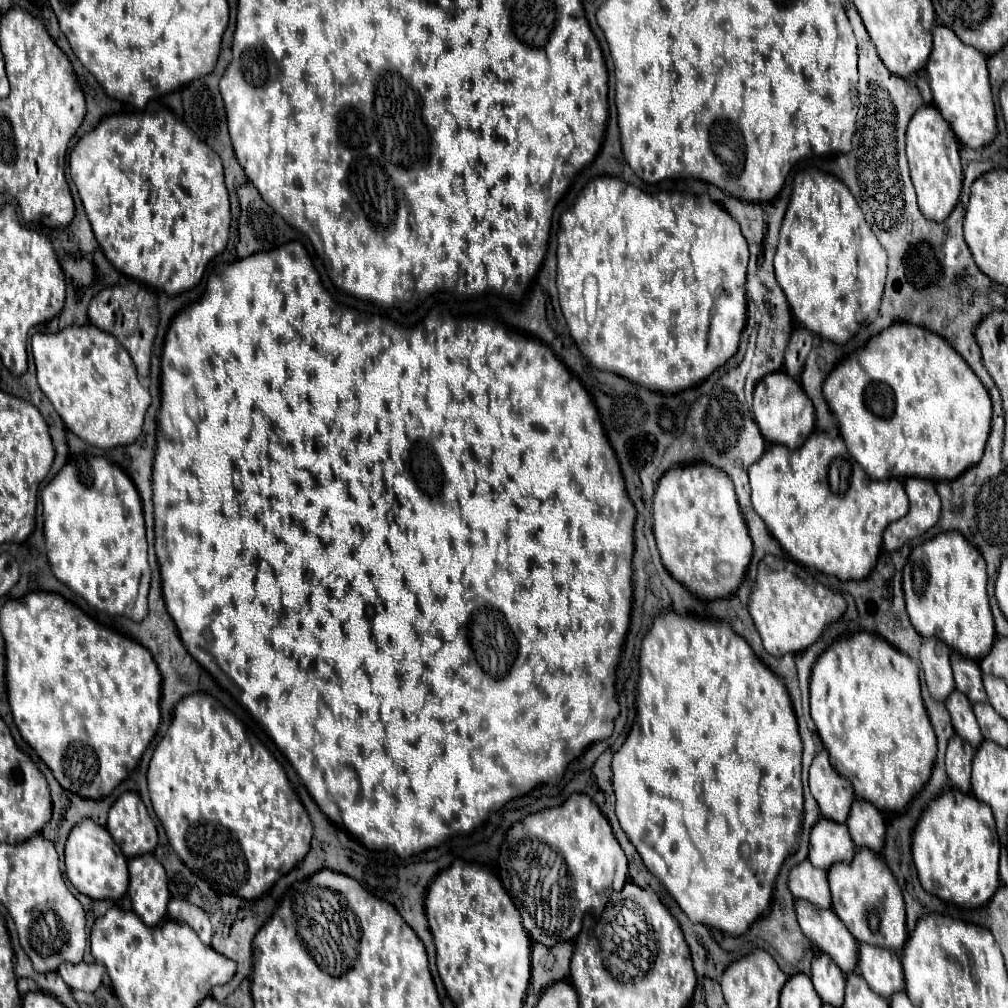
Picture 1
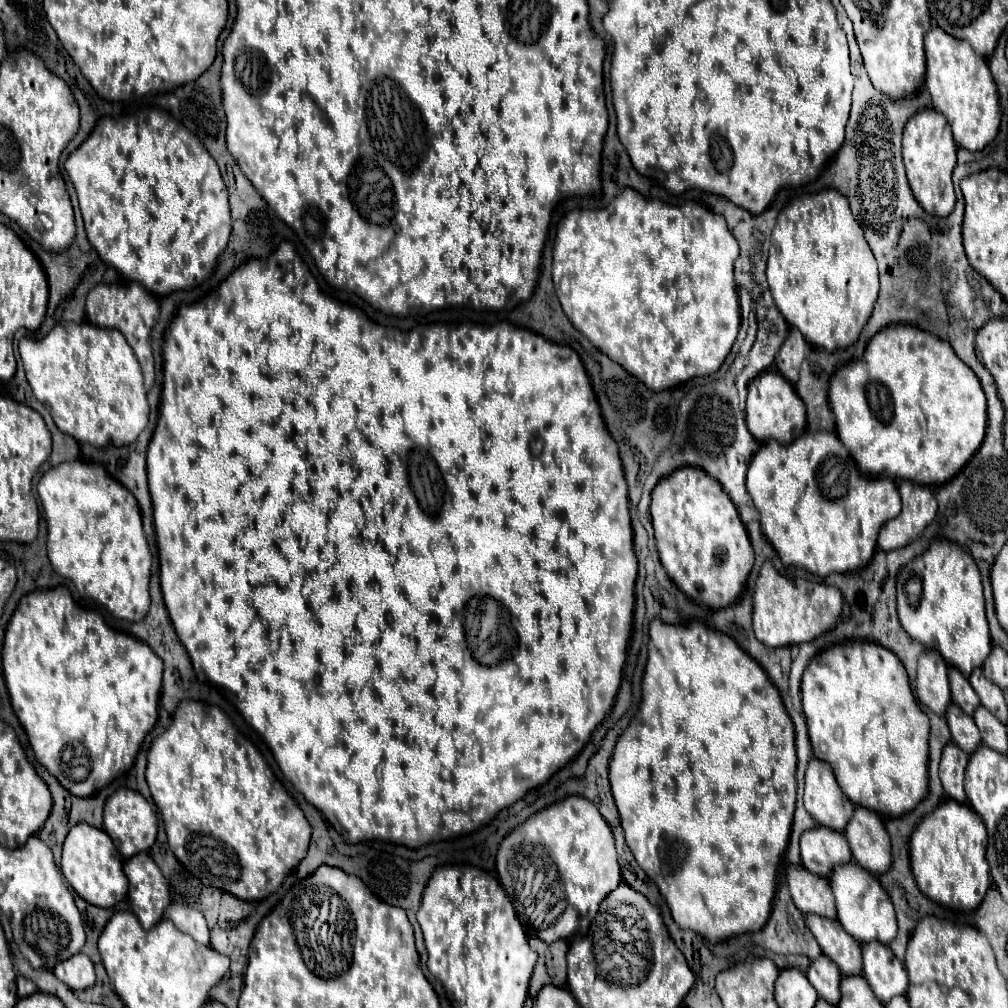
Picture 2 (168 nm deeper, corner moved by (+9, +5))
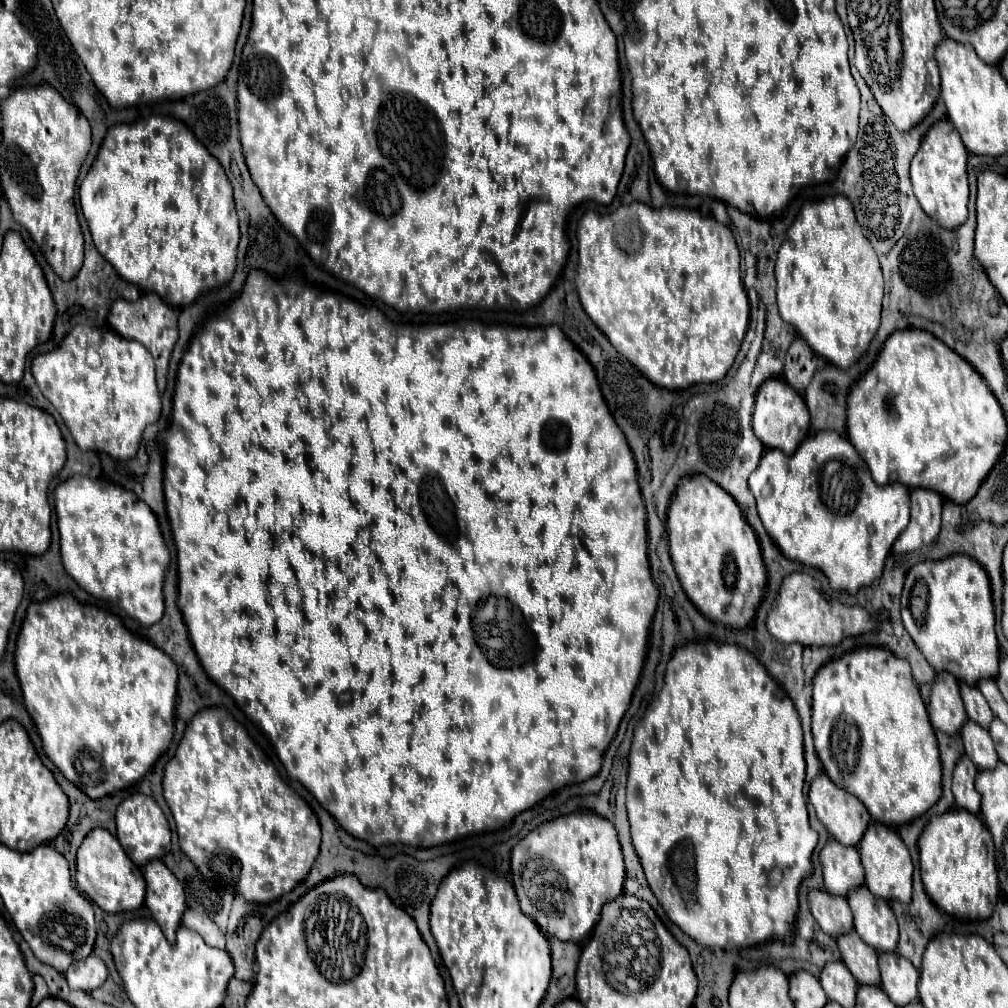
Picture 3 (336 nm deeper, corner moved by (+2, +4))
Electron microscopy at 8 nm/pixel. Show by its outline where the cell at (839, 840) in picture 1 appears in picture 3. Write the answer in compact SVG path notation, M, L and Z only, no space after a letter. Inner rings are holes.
M829 839L819 861L823 867L825 889L831 895L845 895L849 889L863 885L863 867L859 865L857 847L845 847L837 839Z

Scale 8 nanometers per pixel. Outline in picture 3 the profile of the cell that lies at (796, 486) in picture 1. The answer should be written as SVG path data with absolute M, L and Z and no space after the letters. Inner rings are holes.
M819 431L805 439L791 457L779 449L767 449L759 469L749 477L749 489L757 499L757 511L767 533L783 555L801 565L821 569L829 575L833 589L845 589L849 593L857 593L857 589L871 585L881 575L895 537L910 522L909 489L899 483L877 485L853 445L835 431Z

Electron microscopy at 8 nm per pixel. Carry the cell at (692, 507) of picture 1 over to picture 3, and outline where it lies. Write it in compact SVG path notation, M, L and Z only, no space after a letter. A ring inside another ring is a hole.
M685 475L675 489L667 511L667 539L675 573L691 603L715 623L723 623L733 629L747 627L753 621L763 597L767 575L759 541L753 529L747 525L741 509L735 505L735 499L705 475Z

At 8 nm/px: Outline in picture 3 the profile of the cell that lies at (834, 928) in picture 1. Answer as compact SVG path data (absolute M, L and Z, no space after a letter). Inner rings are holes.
M855 929L851 933L843 933L837 937L837 945L843 957L843 963L849 967L853 977L861 985L879 985L879 967L877 967L877 951L871 949Z

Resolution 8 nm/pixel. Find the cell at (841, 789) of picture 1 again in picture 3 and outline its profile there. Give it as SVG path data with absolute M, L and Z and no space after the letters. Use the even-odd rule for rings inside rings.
M819 773L809 787L809 801L829 835L841 845L857 845L871 815L859 799L841 791L825 773Z

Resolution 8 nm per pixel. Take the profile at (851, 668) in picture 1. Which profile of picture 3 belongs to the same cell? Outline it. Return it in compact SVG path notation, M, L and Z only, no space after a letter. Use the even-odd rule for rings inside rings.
M863 647L825 663L813 677L813 741L825 773L855 795L883 825L901 827L927 813L941 797L941 763L927 707L907 661L883 647Z

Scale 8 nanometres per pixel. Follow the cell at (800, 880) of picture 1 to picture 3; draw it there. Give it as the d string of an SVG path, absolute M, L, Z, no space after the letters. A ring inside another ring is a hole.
M811 889L809 891L809 907L811 907L815 921L827 935L837 937L837 935L849 933L853 929L851 909L849 909L845 897L835 897L827 891Z

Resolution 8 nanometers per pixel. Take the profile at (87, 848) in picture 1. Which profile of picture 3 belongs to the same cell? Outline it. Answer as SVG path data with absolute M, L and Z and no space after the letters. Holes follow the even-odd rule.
M93 829L83 839L83 845L77 853L77 871L75 881L79 889L91 897L105 913L119 913L119 911L133 911L143 903L143 875L137 865L125 855L123 847L119 845L117 837L111 835L107 829Z

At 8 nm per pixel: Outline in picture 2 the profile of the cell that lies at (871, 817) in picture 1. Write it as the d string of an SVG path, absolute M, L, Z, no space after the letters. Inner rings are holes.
M856 806L852 820L844 830L844 836L858 866L870 874L888 872L892 866L890 836L876 812Z

